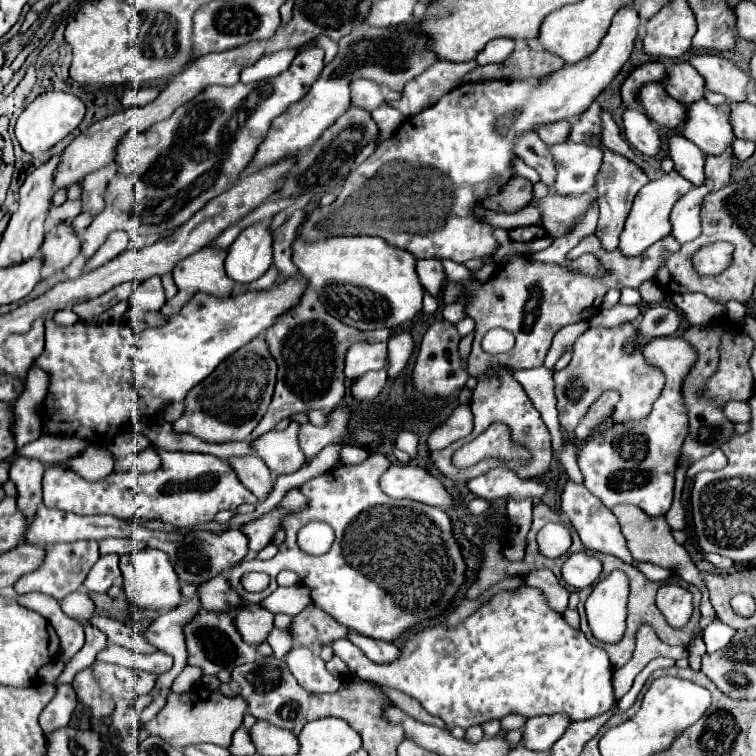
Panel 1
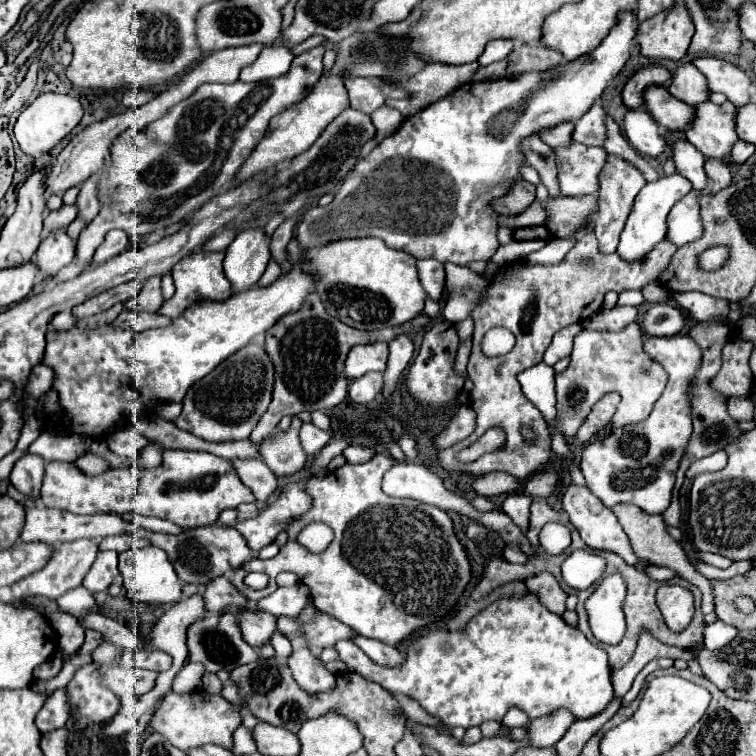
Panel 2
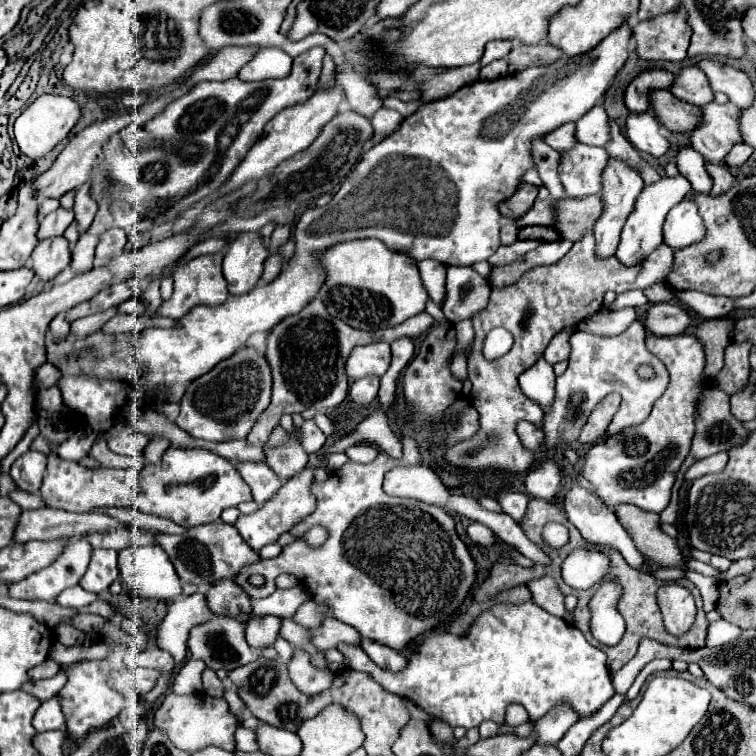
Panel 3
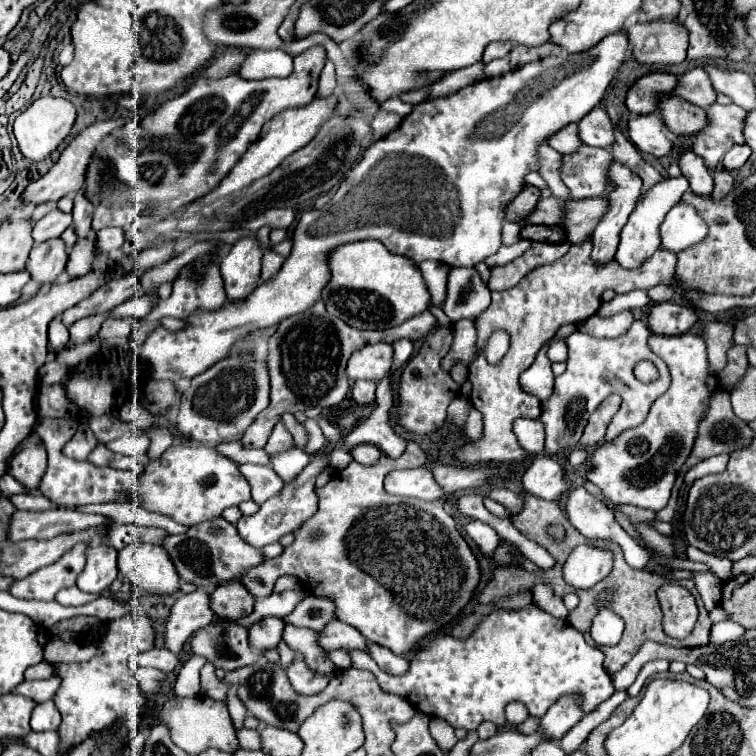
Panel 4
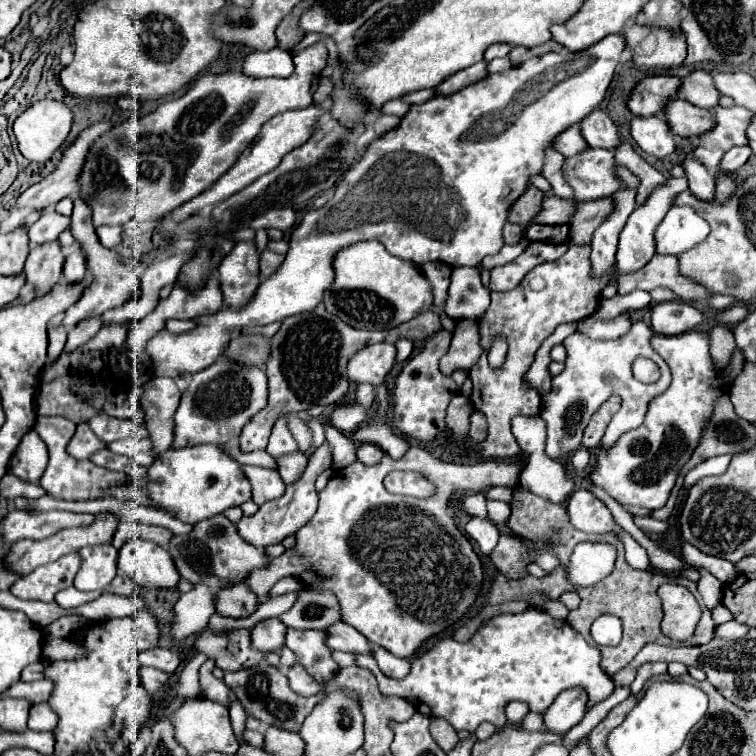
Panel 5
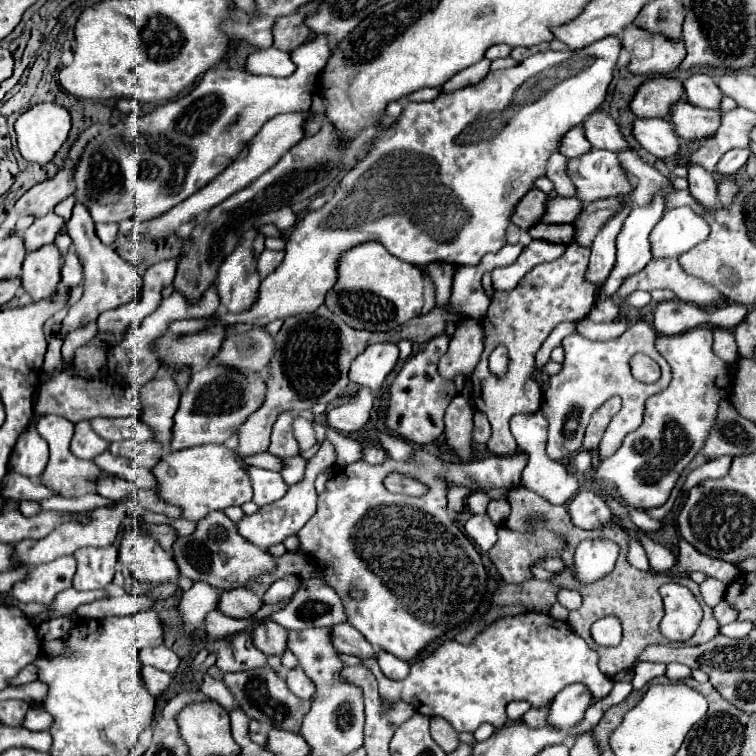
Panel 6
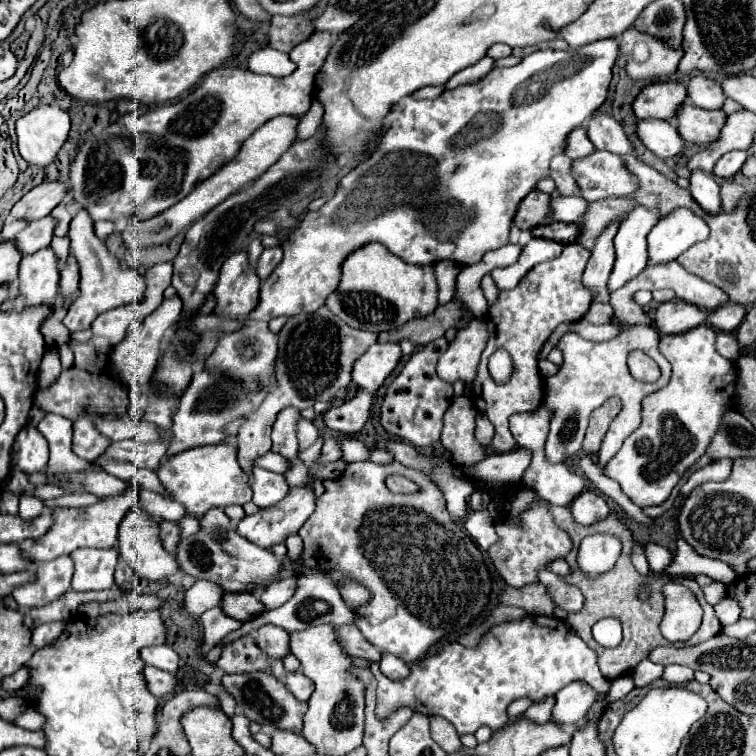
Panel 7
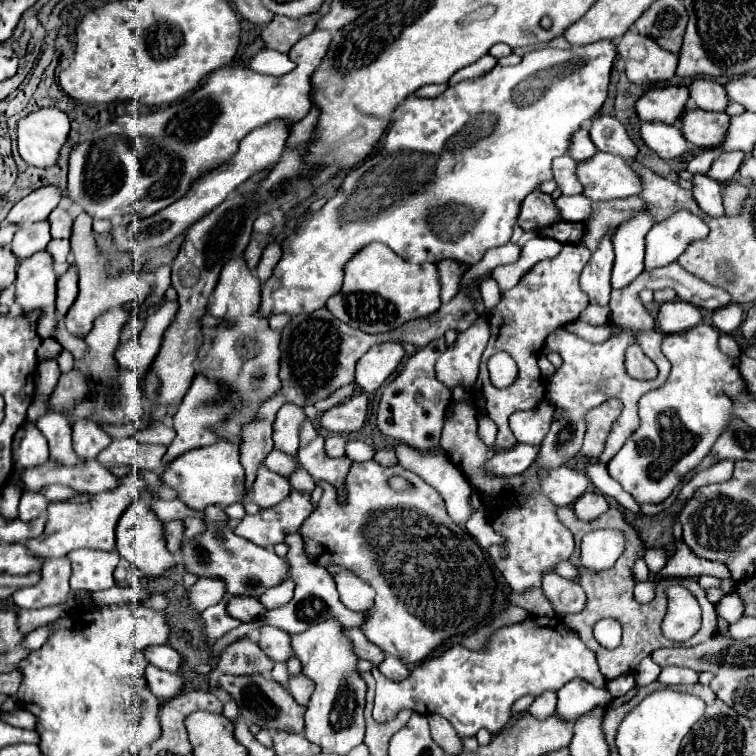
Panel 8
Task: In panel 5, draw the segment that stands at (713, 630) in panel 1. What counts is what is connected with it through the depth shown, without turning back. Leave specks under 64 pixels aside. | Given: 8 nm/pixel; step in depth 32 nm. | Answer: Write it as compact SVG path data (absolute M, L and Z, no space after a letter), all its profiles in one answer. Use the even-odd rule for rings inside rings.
M732 620L732 622L720 624L720 626L716 628L716 636L718 636L718 638L734 638L734 640L736 640L736 638L746 636L748 630L750 630L748 624L740 624L740 622Z

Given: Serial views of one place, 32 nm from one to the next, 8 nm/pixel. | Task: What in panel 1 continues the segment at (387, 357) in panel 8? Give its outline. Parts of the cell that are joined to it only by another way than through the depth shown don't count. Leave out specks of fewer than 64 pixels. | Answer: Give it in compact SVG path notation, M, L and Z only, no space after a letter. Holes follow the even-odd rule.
M360 342L354 344L346 354L346 368L344 374L348 380L356 380L370 370L382 370L386 364L386 342Z

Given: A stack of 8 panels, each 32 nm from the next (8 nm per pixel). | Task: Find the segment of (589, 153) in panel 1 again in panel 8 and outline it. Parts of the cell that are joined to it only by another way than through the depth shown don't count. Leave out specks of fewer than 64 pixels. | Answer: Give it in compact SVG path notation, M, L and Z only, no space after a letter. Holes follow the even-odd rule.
M598 152L588 162L578 164L578 176L584 184L584 194L592 200L616 200L638 196L644 186L640 176L624 158Z

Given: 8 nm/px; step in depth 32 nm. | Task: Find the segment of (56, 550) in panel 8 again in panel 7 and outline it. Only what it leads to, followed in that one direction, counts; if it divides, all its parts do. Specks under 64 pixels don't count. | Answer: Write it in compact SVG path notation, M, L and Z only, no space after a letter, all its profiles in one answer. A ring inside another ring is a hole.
M130 480L130 486L116 496L100 496L96 504L84 508L50 508L52 528L46 532L48 536L36 540L24 540L20 548L34 562L48 562L58 556L70 554L76 548L114 548L118 539L118 524L122 516L140 500L140 482Z

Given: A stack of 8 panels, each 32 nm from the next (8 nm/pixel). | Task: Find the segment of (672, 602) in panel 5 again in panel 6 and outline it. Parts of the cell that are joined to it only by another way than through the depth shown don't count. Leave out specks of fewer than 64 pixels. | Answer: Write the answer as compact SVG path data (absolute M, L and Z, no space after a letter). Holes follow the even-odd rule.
M676 582L664 584L660 588L660 594L664 606L660 632L668 640L688 640L702 620L702 608L696 602L694 594L686 586L680 586Z

